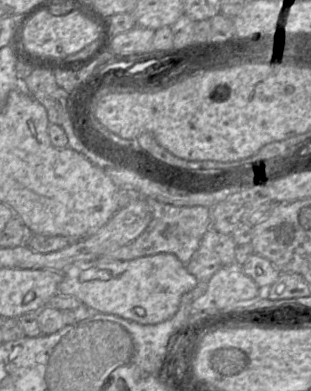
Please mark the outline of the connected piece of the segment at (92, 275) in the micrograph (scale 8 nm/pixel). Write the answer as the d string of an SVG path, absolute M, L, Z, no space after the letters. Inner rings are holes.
M159 253L129 261L76 262L63 273L58 293L72 296L102 314L111 314L143 325L154 325L172 318L182 296L193 290L197 279L173 254Z

